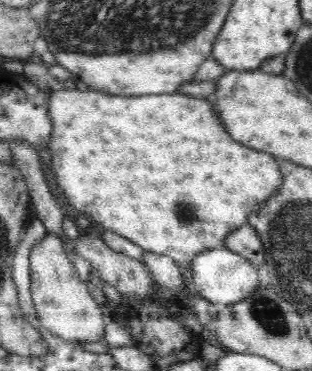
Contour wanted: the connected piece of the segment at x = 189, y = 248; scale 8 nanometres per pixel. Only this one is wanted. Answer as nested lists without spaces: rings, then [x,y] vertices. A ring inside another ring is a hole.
[[[79,86],[75,89],[51,92],[49,101],[47,101],[47,110],[49,110],[52,120],[52,133],[49,143],[47,143],[47,150],[49,150],[52,161],[51,170],[55,173],[54,179],[57,181],[57,185],[63,189],[69,204],[77,209],[77,213],[89,215],[90,221],[96,221],[105,230],[111,230],[133,243],[137,243],[139,247],[148,252],[171,257],[184,270],[198,253],[223,246],[227,235],[247,222],[247,217],[251,213],[255,213],[283,183],[283,174],[279,170],[277,158],[267,152],[249,149],[241,143],[235,143],[223,127],[223,123],[219,121],[217,113],[213,111],[213,105],[209,99],[191,97],[178,91],[170,94],[123,97],[123,95],[113,95],[107,92],[89,91],[89,89]],[[179,203],[185,203],[187,209],[177,209]]]

